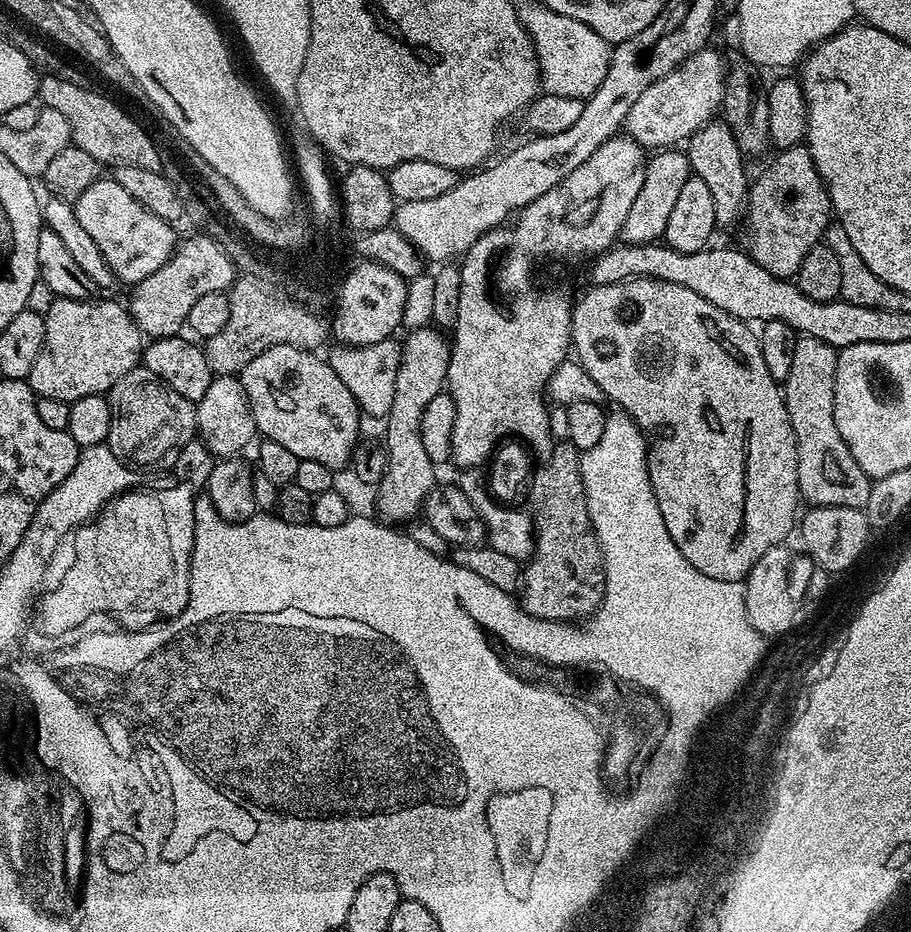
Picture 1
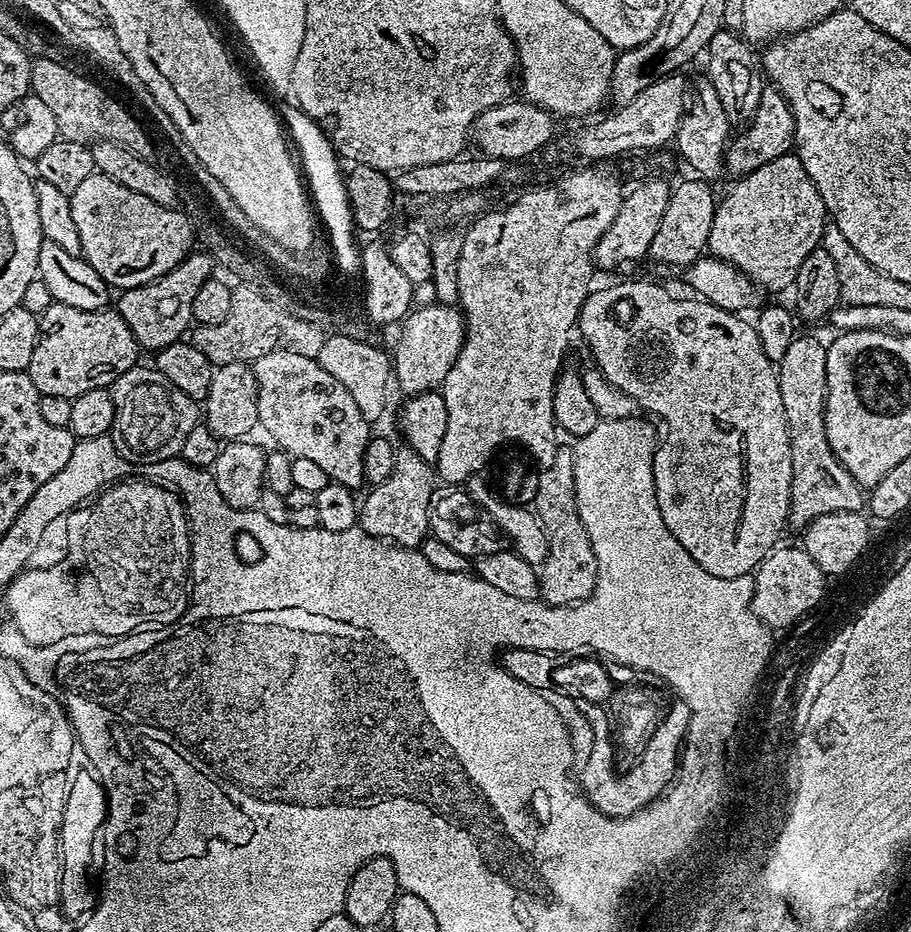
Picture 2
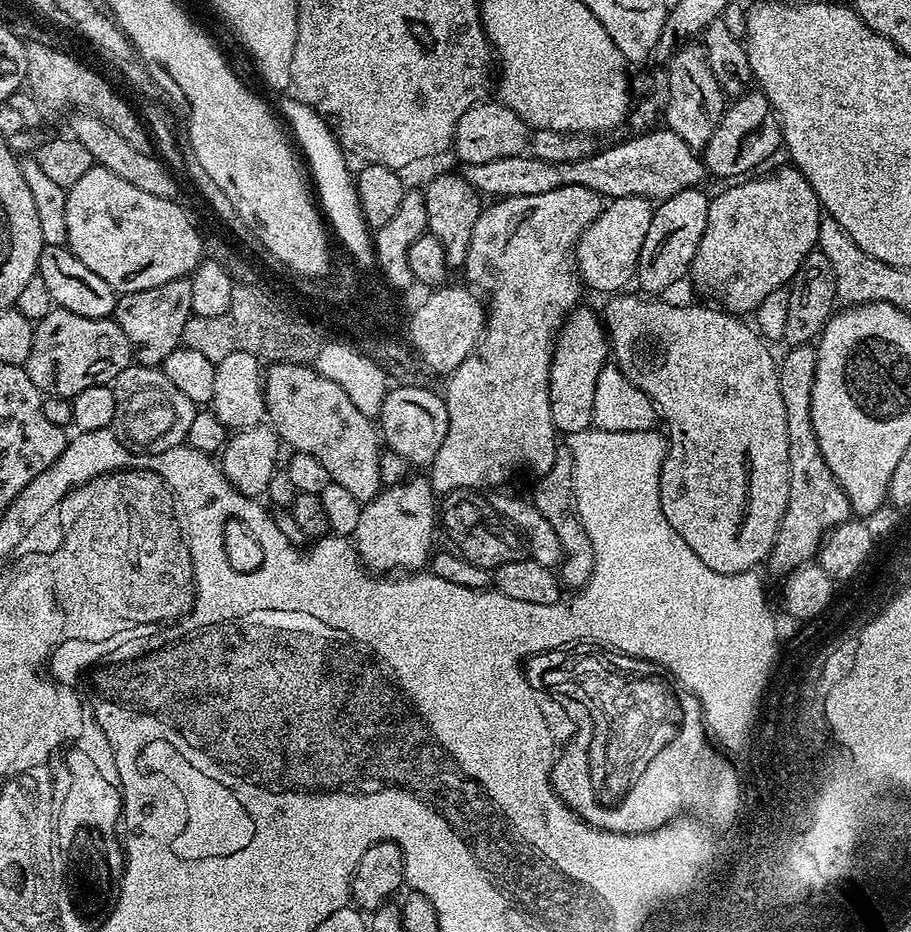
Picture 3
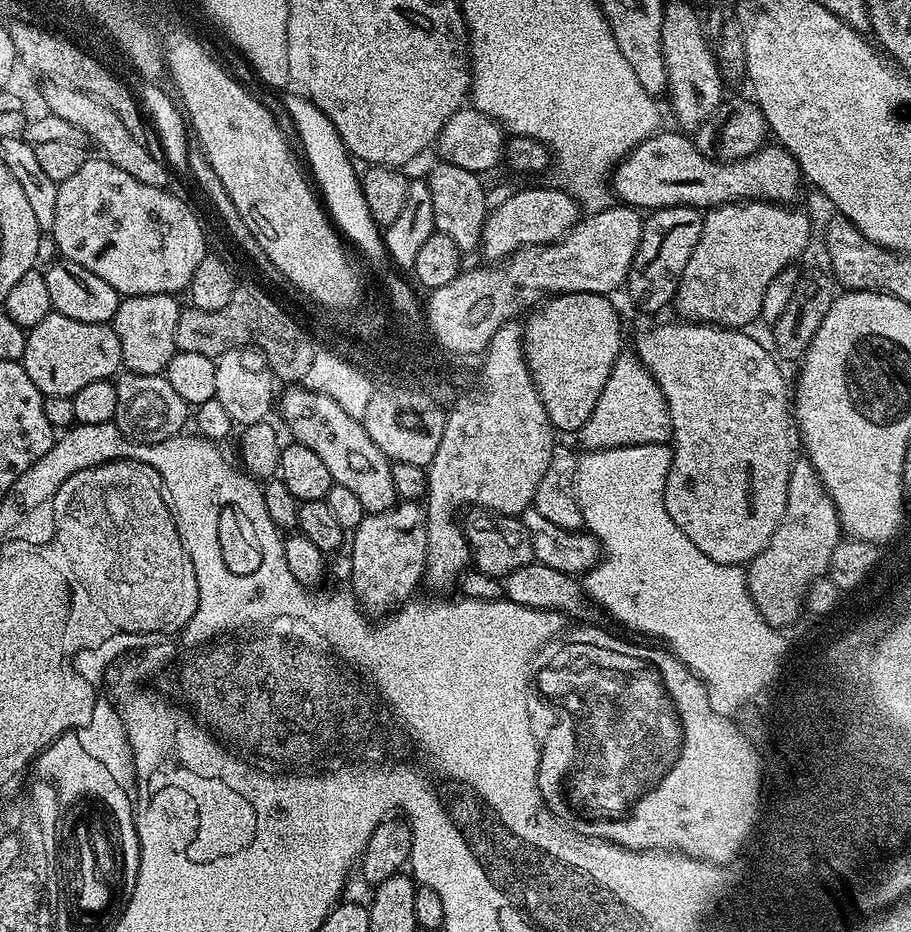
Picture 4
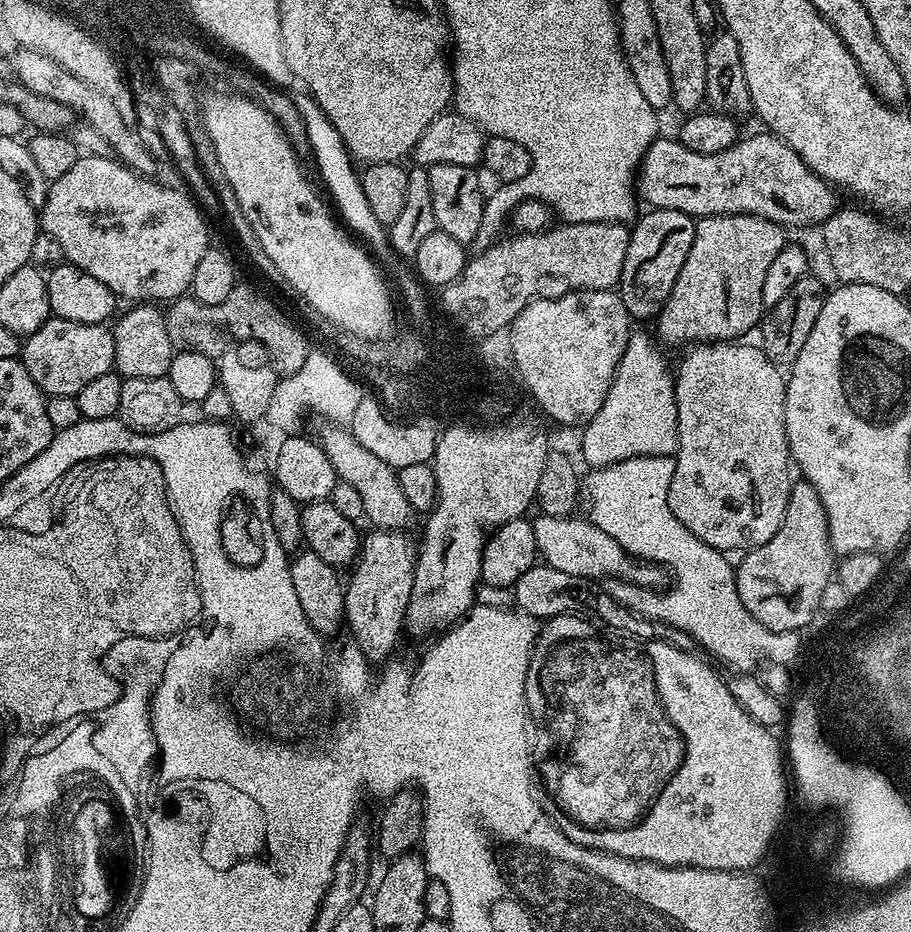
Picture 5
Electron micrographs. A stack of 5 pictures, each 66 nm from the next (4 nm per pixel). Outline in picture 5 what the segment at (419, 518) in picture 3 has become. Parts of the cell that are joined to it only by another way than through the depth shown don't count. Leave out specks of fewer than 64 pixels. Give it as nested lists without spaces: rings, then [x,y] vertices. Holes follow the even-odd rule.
[[[372,530],[369,536],[363,537],[358,553],[358,559],[351,569],[352,577],[347,577],[344,589],[344,618],[346,628],[352,631],[351,639],[357,648],[361,648],[369,661],[384,662],[389,659],[388,654],[396,644],[396,635],[400,628],[405,627],[406,606],[410,600],[410,586],[414,586],[414,570],[418,548],[404,537],[405,533],[400,530]]]

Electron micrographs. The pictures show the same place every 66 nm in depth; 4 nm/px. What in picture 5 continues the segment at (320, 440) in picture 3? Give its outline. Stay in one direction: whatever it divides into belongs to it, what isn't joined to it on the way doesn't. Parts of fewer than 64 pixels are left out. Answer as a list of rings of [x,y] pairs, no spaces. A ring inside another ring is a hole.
[[[328,426],[322,437],[322,443],[330,462],[336,471],[337,480],[350,482],[354,490],[358,490],[362,498],[364,520],[372,523],[376,530],[404,530],[407,529],[408,519],[414,516],[410,502],[406,502],[406,494],[402,494],[399,475],[389,464],[384,464],[382,458],[370,454],[361,446],[351,431],[344,426]]]

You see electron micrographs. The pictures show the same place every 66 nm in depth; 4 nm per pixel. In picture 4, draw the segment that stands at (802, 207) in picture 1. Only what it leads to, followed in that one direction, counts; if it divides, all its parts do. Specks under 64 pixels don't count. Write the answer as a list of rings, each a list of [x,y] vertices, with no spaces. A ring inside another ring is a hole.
[[[737,200],[735,204],[723,204],[717,208],[705,211],[703,213],[702,234],[698,238],[698,246],[694,246],[694,254],[690,254],[690,262],[686,262],[686,270],[682,270],[680,284],[676,288],[676,299],[674,308],[681,312],[683,319],[688,322],[698,324],[714,324],[722,328],[734,328],[737,330],[747,329],[747,324],[757,323],[760,320],[760,311],[762,310],[762,298],[766,294],[766,286],[778,278],[778,274],[783,268],[789,267],[804,251],[808,248],[808,239],[812,236],[812,224],[808,221],[808,216],[796,206],[785,206],[782,204],[770,204],[767,200]]]

